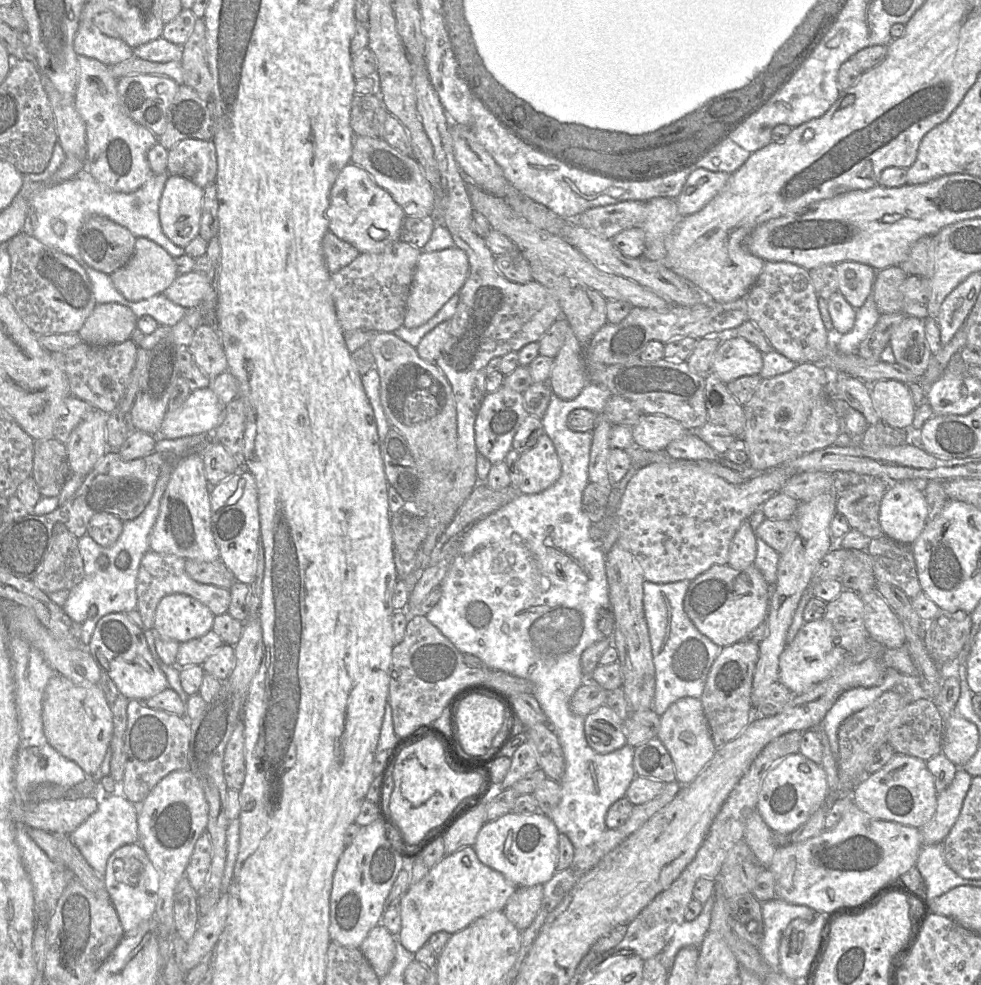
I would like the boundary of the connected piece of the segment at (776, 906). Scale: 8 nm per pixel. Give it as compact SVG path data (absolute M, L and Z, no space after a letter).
M775 898L761 902L764 937L759 952L770 969L778 969L782 934L794 919L812 920L817 912L805 905L795 905Z

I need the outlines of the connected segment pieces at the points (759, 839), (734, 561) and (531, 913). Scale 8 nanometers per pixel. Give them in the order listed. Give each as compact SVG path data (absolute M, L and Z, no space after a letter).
M755 809L753 815L747 820L744 840L765 869L769 868L778 848L774 834L765 823L758 809Z
M749 519L735 533L729 548L728 565L734 569L745 569L754 565L757 552L757 537Z
M544 885L517 887L503 909L507 919L523 932L534 921L543 899Z

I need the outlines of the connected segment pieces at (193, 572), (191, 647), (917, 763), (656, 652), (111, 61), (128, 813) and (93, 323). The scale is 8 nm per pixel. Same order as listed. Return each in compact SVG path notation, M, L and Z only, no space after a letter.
M186 559L185 570L192 579L202 584L230 589L237 581L220 559L212 562Z
M211 629L199 638L180 643L176 656L176 666L184 668L202 665L209 656L223 645L222 639Z
M895 754L882 769L867 774L850 797L858 809L874 819L920 829L936 812L937 794L934 778L925 761L913 756Z
M687 580L643 583L644 615L656 674L653 710L659 716L682 697L700 699L708 672L721 649L698 631L684 610L684 597L690 583Z
M81 20L74 38L77 55L94 58L110 66L134 56L124 40L103 34L91 21Z
M118 792L101 796L98 809L69 835L87 863L102 877L108 858L115 850L127 844L139 843L138 807L139 804L131 803Z
M118 303L97 304L78 335L90 345L109 345L128 339L137 327L137 316L127 306Z

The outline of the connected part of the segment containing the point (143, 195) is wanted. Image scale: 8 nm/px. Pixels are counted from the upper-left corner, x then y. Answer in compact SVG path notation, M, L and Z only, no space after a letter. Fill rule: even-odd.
M80 170L73 178L58 183L48 184L45 181L32 181L23 176L23 185L18 196L29 202L31 211L43 214L37 219L37 229L34 237L44 237L55 244L61 243L60 236L51 232L51 225L60 222L58 217L80 218L86 221L92 215L106 217L115 223L127 228L135 238L145 237L161 246L173 258L185 254L182 247L170 241L162 231L159 220L160 197L169 173L152 174L147 181L132 193L115 192L98 182L87 170ZM49 215L49 219L47 218Z

